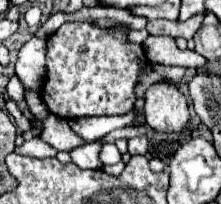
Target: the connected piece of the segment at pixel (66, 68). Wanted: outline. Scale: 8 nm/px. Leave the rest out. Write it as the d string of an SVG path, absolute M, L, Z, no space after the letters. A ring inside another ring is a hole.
M70 22L60 26L46 44L46 82L42 100L48 112L72 120L82 116L114 116L134 108L136 84L148 60L140 44L128 42L122 34L108 34L92 22Z

